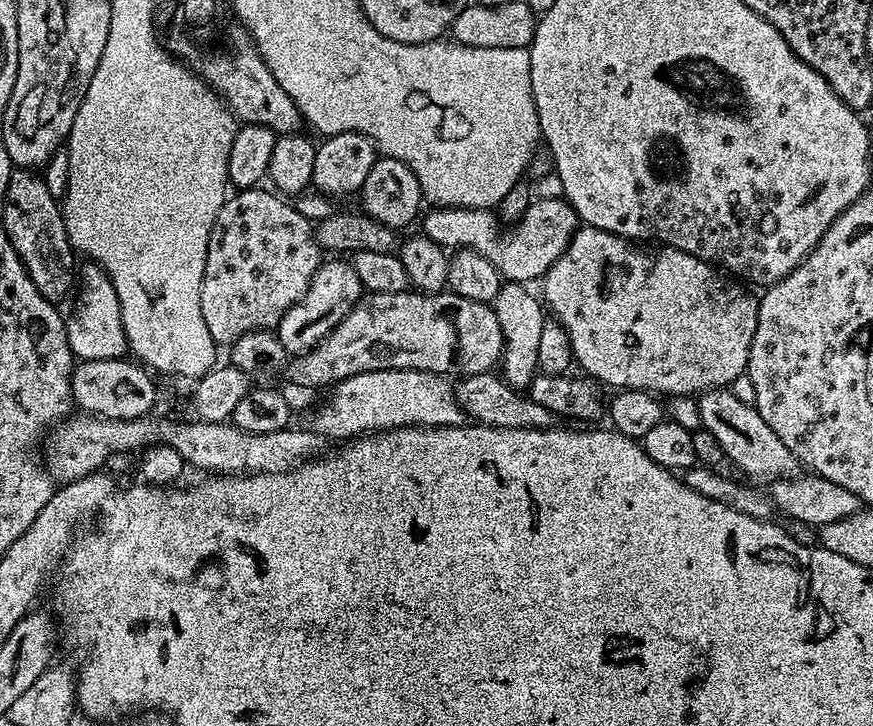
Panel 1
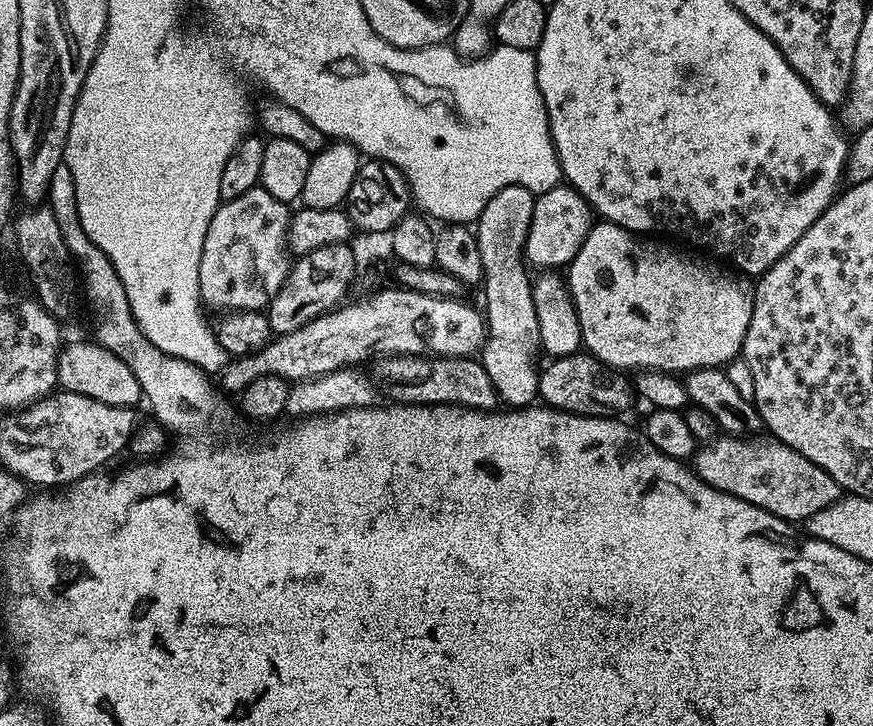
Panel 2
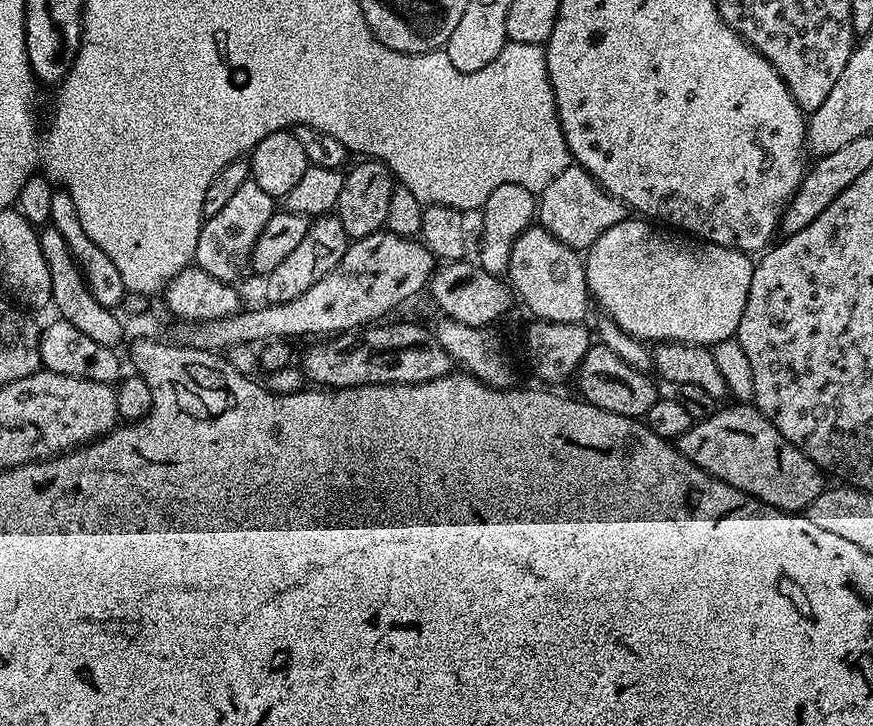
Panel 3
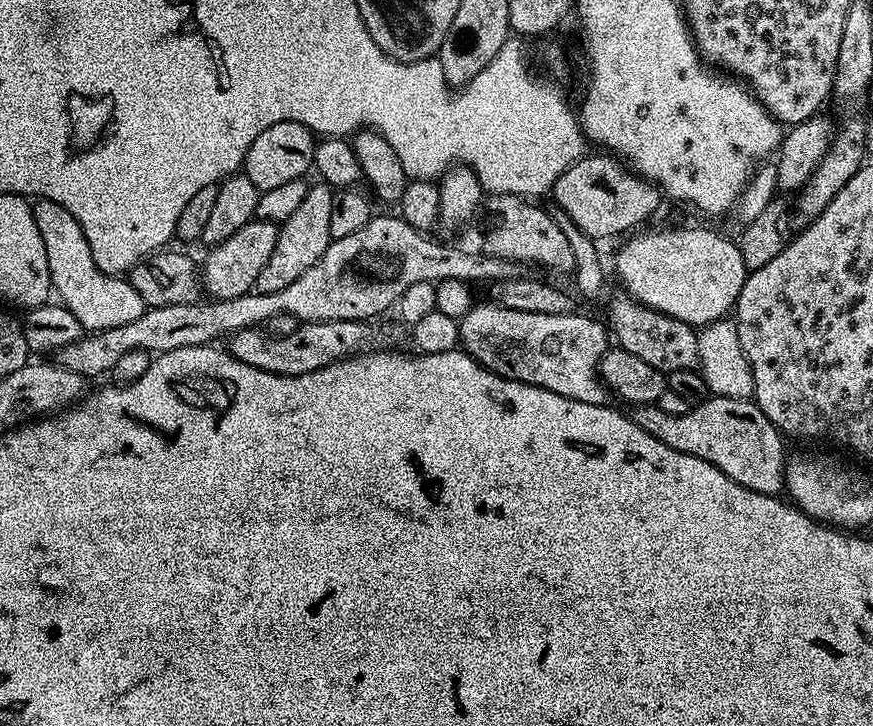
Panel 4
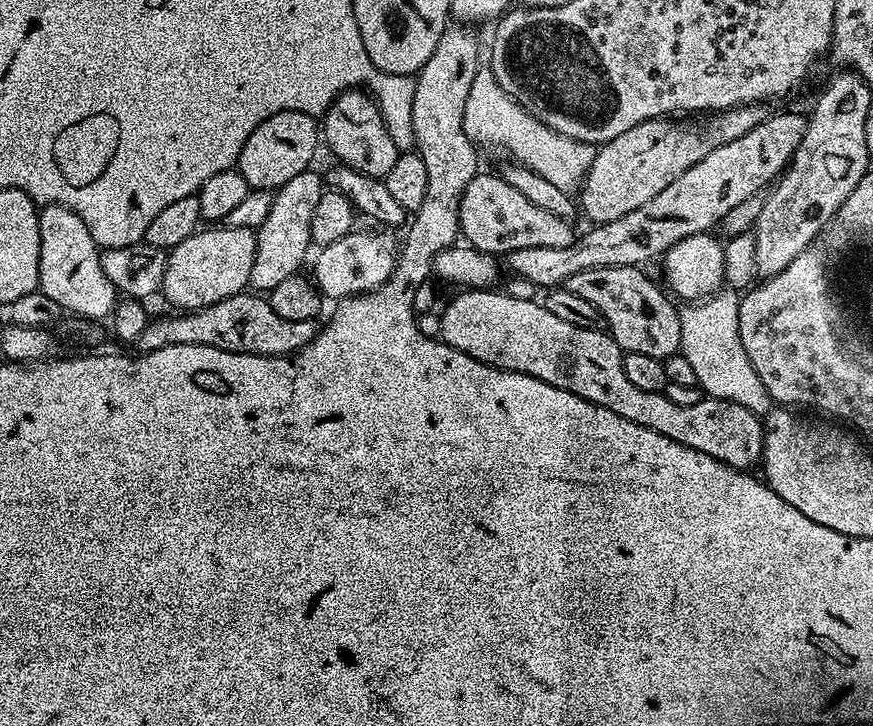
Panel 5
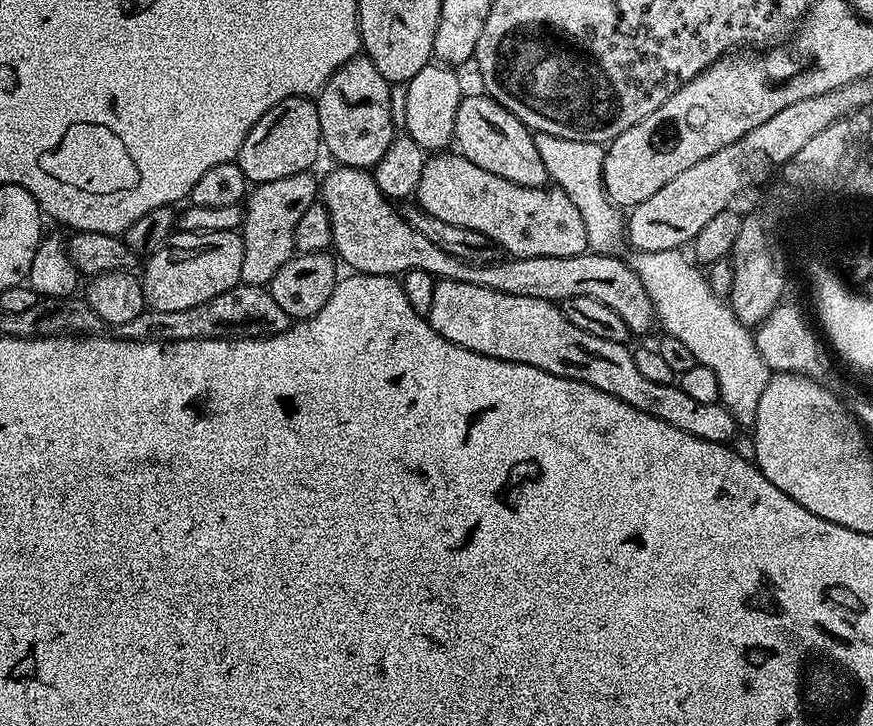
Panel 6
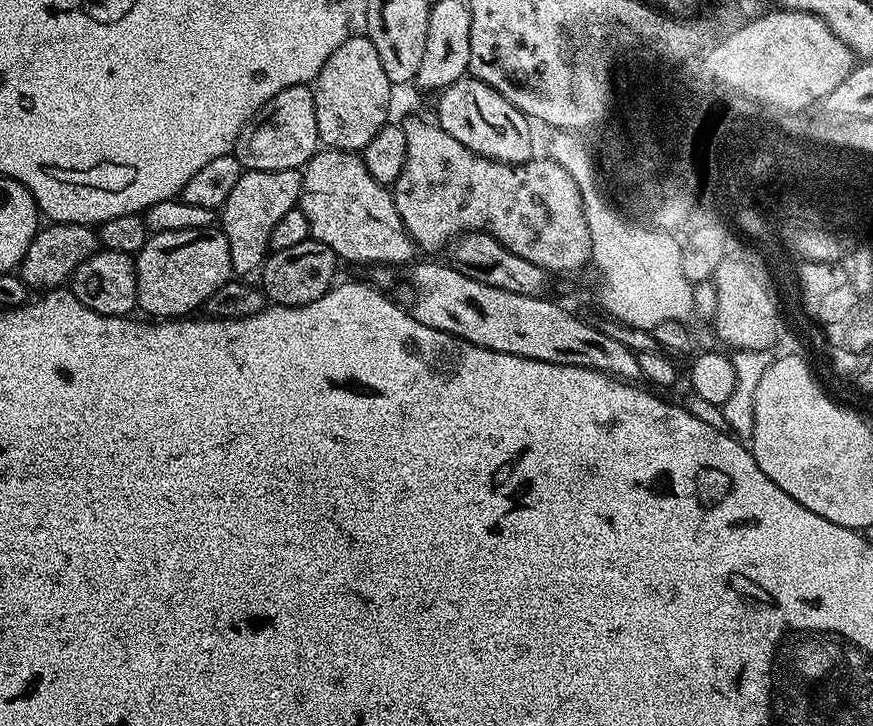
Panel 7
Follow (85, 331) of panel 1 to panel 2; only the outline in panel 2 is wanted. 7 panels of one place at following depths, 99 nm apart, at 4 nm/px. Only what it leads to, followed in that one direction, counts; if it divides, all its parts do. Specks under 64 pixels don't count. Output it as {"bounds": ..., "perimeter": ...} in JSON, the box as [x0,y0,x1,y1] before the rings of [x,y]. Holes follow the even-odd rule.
{"bounds":[46,163,172,392],"perimeter":[[[65,163],[60,164],[50,178],[46,207],[53,212],[66,247],[75,261],[79,279],[82,281],[83,295],[88,295],[88,300],[96,311],[95,343],[110,350],[110,354],[118,354],[118,358],[122,358],[122,362],[130,366],[130,374],[138,378],[141,391],[146,392],[154,378],[162,378],[162,366],[165,361],[170,361],[172,356],[158,350],[158,346],[154,346],[154,342],[150,342],[150,338],[142,334],[130,310],[126,286],[122,286],[122,278],[118,278],[118,270],[114,270],[114,262],[110,262],[110,258],[106,258],[106,254],[102,254],[102,250],[98,250],[98,246],[90,242],[90,234],[82,230],[82,218],[78,218],[78,194],[74,194],[74,174],[70,174]]]}

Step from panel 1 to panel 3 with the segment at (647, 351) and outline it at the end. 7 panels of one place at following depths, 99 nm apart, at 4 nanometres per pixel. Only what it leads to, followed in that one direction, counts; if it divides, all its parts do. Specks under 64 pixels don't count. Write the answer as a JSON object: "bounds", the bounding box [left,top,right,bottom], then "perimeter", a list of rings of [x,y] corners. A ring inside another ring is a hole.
{"bounds":[584,218,755,346],"perimeter":[[[625,218],[617,226],[607,228],[605,232],[593,242],[591,248],[587,249],[586,259],[584,260],[589,293],[593,296],[595,301],[597,299],[600,302],[604,308],[602,310],[611,317],[612,320],[618,322],[630,335],[645,342],[675,342],[695,344],[697,346],[720,344],[722,341],[731,339],[735,335],[738,324],[741,322],[742,312],[746,306],[746,299],[749,297],[754,268],[755,261],[747,253],[736,251],[733,248],[711,244],[708,241],[697,241],[691,237],[658,227],[655,223],[649,222],[644,218]]]}

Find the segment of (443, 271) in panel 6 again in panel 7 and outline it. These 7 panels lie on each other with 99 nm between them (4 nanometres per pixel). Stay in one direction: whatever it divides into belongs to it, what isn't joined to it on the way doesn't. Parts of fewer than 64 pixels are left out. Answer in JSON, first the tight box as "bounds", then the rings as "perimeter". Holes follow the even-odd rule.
{"bounds":[298,148,417,266],"perimeter":[[[324,148],[308,159],[302,169],[302,190],[298,207],[306,214],[311,239],[324,243],[341,261],[367,266],[411,265],[417,259],[416,243],[410,238],[398,210],[394,206],[391,191],[385,185],[370,178],[363,155],[355,152],[339,152],[337,148]]]}

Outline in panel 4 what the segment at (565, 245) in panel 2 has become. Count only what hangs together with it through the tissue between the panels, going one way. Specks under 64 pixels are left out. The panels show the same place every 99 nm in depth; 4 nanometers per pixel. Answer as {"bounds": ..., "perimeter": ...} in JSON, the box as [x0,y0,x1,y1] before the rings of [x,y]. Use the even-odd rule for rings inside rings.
{"bounds":[550,154,662,242],"perimeter":[[[585,154],[575,160],[561,174],[558,182],[554,182],[550,193],[551,199],[556,199],[555,207],[563,210],[570,222],[574,222],[578,230],[582,230],[582,234],[597,242],[603,242],[607,236],[616,236],[619,232],[631,233],[639,229],[639,224],[650,219],[660,200],[662,201],[659,188],[649,184],[635,172],[625,170],[615,155],[600,155],[604,156]]]}

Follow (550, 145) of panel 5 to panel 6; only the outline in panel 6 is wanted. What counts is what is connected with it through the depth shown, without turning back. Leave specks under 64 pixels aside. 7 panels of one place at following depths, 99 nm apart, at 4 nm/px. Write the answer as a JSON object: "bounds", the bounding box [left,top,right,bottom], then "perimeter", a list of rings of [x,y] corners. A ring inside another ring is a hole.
{"bounds":[536,132,626,250],"perimeter":[[[541,132],[536,136],[536,149],[546,166],[549,181],[555,187],[561,188],[570,198],[570,202],[574,202],[574,206],[578,206],[578,214],[582,214],[582,222],[586,222],[589,237],[600,236],[601,249],[616,250],[620,240],[622,244],[625,239],[626,220],[604,188],[605,145],[558,138]]]}

